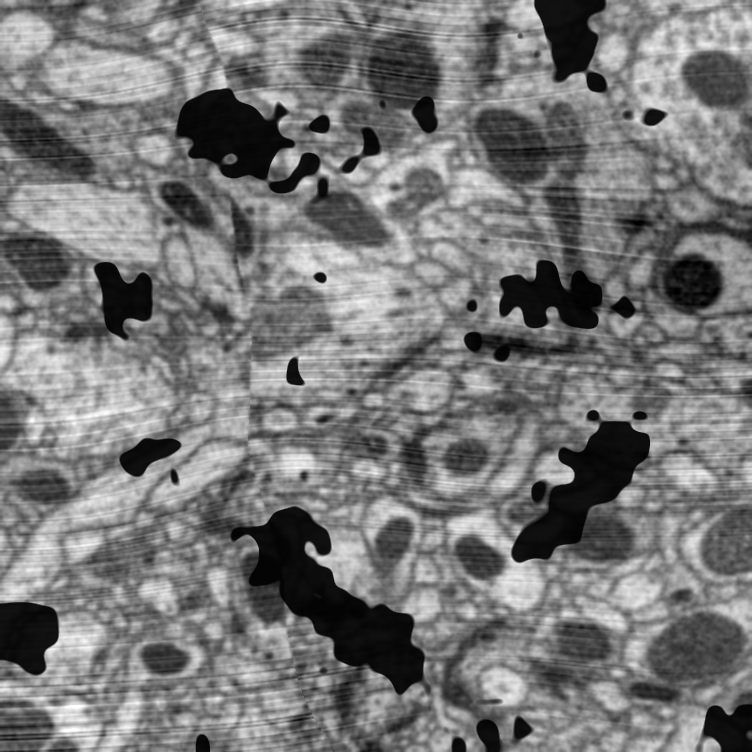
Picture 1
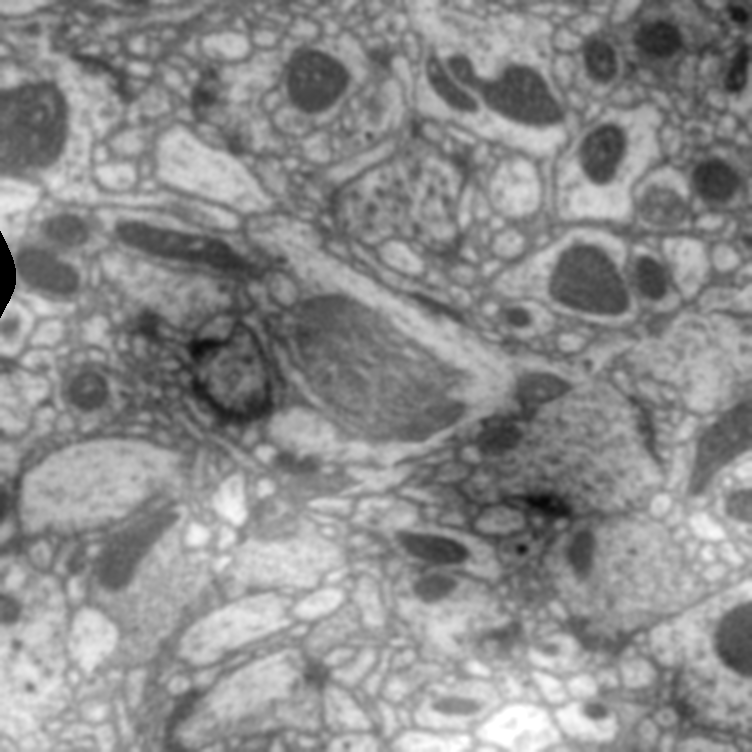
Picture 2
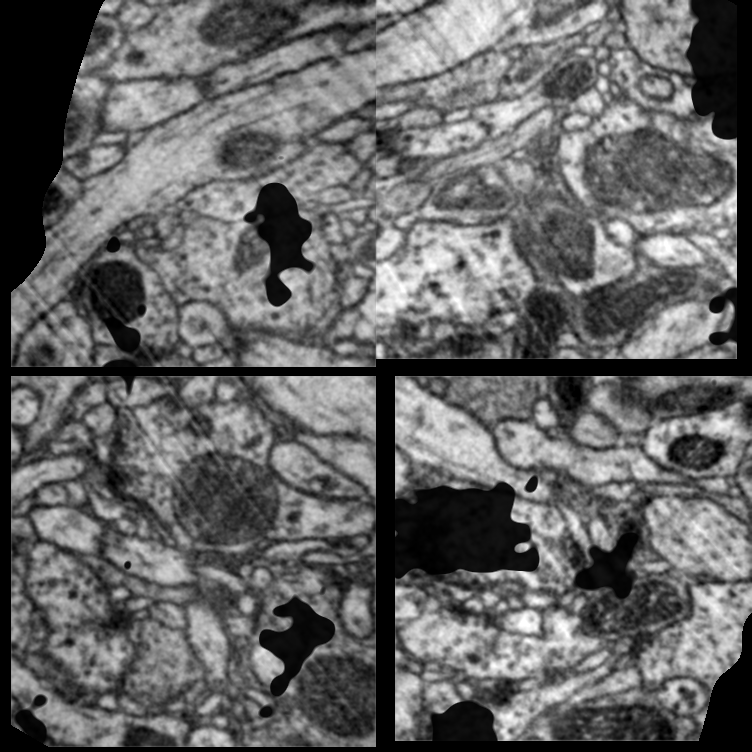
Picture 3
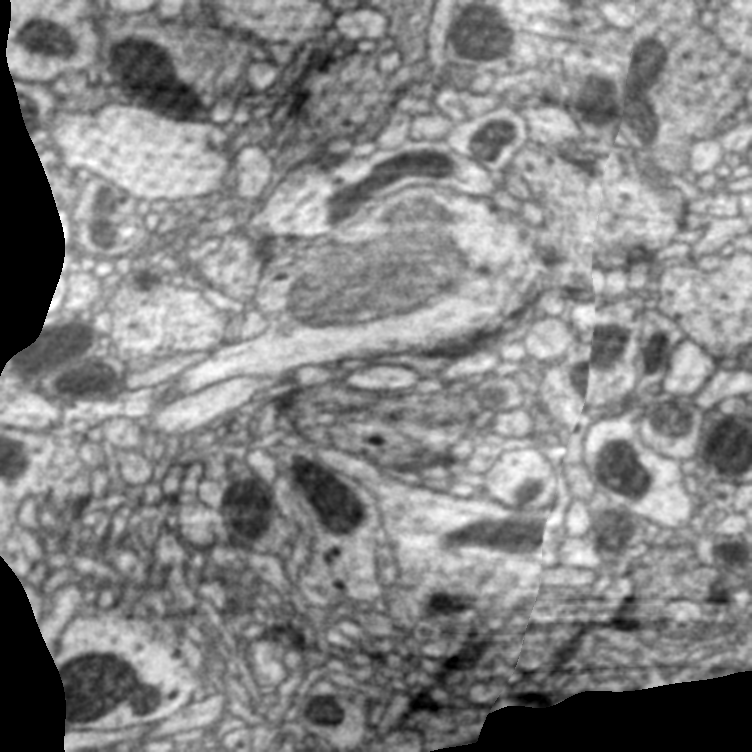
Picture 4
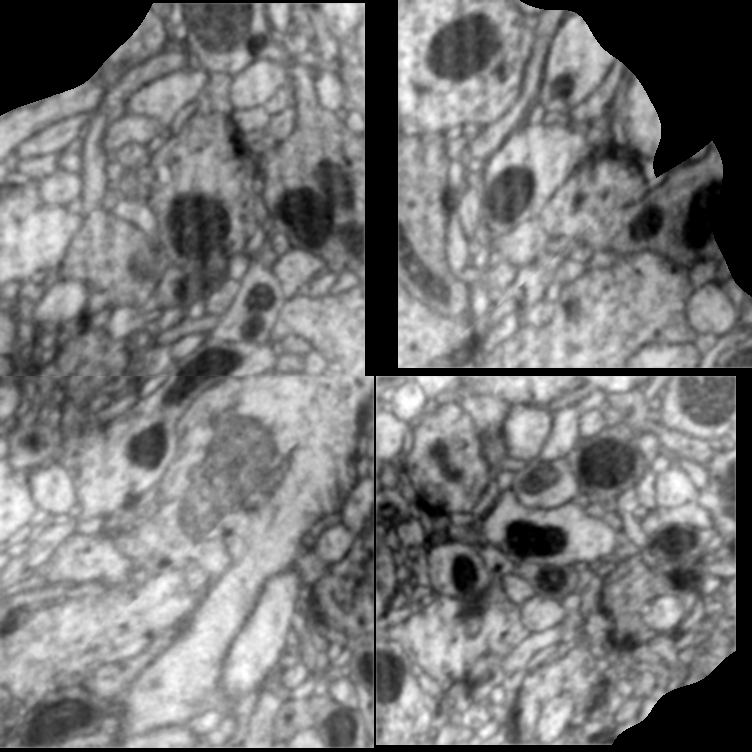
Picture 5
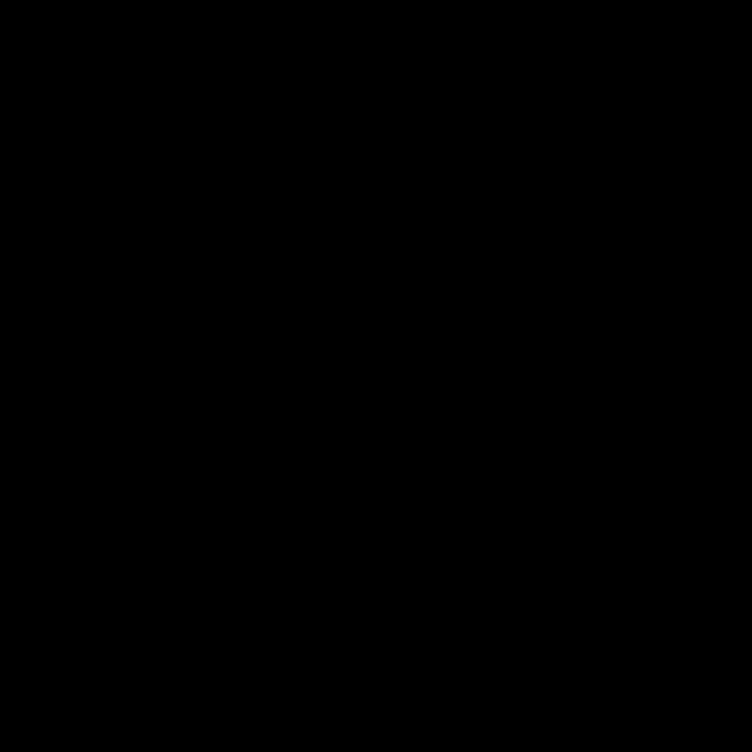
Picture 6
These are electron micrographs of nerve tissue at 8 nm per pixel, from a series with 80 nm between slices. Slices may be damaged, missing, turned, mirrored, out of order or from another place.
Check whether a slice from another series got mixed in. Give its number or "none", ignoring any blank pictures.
3

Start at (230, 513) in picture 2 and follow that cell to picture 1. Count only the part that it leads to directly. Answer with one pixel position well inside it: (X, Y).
(178, 258)

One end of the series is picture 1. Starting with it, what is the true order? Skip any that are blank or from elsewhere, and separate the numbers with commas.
1, 5, 4, 2

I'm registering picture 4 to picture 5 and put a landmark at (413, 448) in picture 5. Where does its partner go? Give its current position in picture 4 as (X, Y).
(568, 357)

